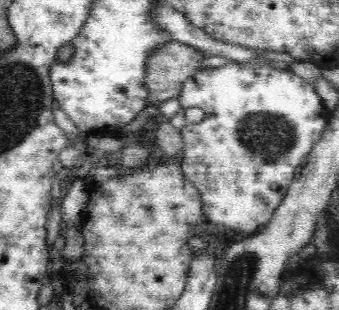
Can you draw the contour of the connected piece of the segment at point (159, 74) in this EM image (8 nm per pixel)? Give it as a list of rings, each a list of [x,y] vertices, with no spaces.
[[[171,41],[163,46],[157,46],[146,58],[145,81],[147,82],[144,87],[148,90],[149,104],[162,104],[169,101],[170,98],[177,98],[182,91],[183,84],[195,76],[195,73],[205,70],[201,65],[203,58],[207,58],[207,54],[190,45]]]

